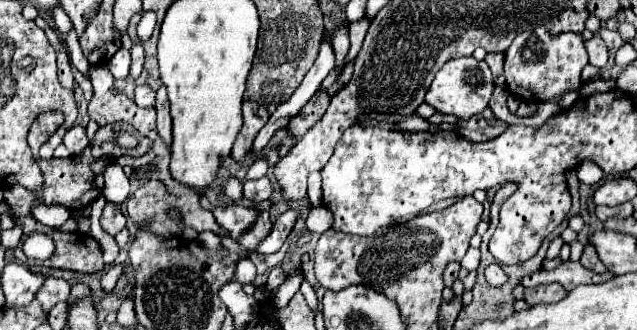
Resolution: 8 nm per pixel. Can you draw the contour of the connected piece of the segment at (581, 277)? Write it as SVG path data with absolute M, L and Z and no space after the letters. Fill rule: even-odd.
M563 261L557 269L553 269L553 271L541 269L537 273L525 275L519 283L523 287L535 287L541 283L561 283L567 291L571 291L577 285L591 285L591 281L593 283L605 283L611 277L613 277L611 273L601 273L601 275L593 273L593 271L585 269L579 261Z

